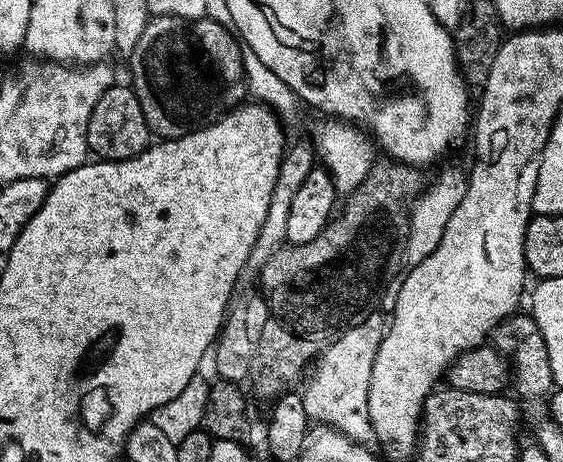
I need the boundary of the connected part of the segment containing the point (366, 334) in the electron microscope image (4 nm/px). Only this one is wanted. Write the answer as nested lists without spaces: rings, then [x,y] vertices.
[[[365,324],[350,328],[345,334],[340,336],[336,342],[331,342],[325,348],[324,353],[315,359],[314,367],[316,371],[312,374],[312,379],[308,382],[308,387],[302,390],[304,407],[309,419],[316,418],[325,427],[331,428],[338,434],[344,435],[352,442],[361,444],[367,443],[373,437],[372,425],[370,424],[370,372],[374,372],[374,356],[378,356],[378,348],[382,344],[386,333],[385,327]]]

